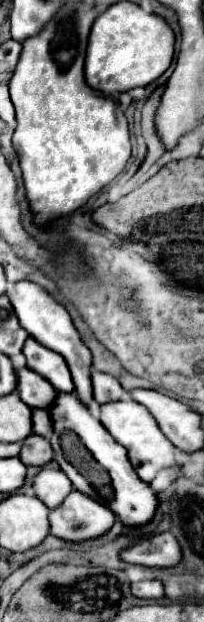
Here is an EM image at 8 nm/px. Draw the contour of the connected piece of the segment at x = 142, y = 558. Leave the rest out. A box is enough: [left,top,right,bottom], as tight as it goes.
[120,531,182,567]

